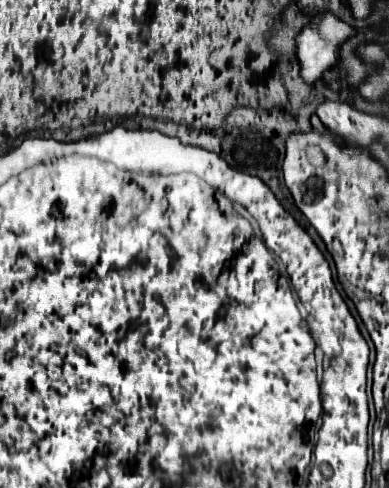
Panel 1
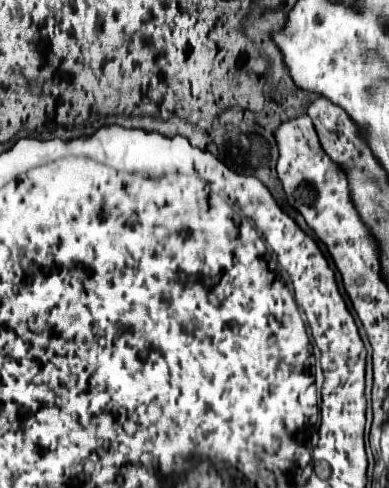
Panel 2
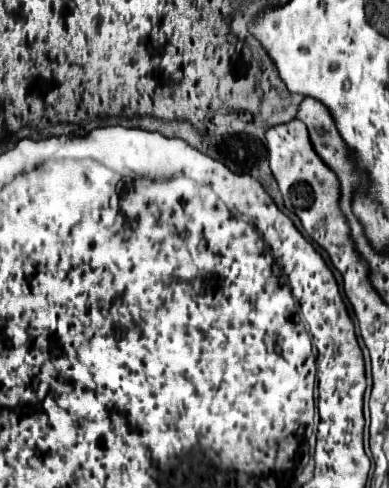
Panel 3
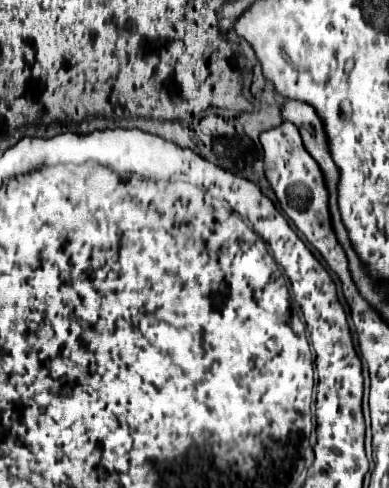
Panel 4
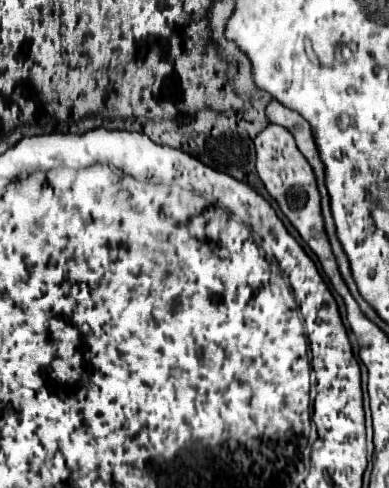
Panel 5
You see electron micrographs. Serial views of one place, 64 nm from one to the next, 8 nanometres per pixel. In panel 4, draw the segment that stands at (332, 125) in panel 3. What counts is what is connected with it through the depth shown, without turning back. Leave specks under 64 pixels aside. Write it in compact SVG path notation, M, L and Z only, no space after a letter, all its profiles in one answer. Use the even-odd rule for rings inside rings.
M290 100L282 106L282 116L286 122L292 122L300 128L302 140L306 150L312 154L312 158L320 164L320 168L324 170L326 178L340 178L340 172L336 170L338 166L332 164L332 156L330 156L330 146L328 138L326 138L326 130L324 124L320 120L320 116L316 114L316 110L310 104L302 104L296 100Z

